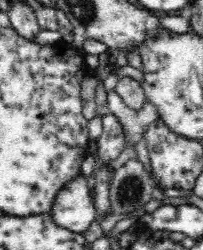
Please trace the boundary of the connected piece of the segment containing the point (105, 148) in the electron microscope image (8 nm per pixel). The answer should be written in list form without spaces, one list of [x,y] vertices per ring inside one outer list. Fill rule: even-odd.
[[[109,113],[102,117],[103,132],[98,138],[98,160],[96,166],[103,165],[120,156],[120,152],[126,146],[126,132],[122,122]]]

